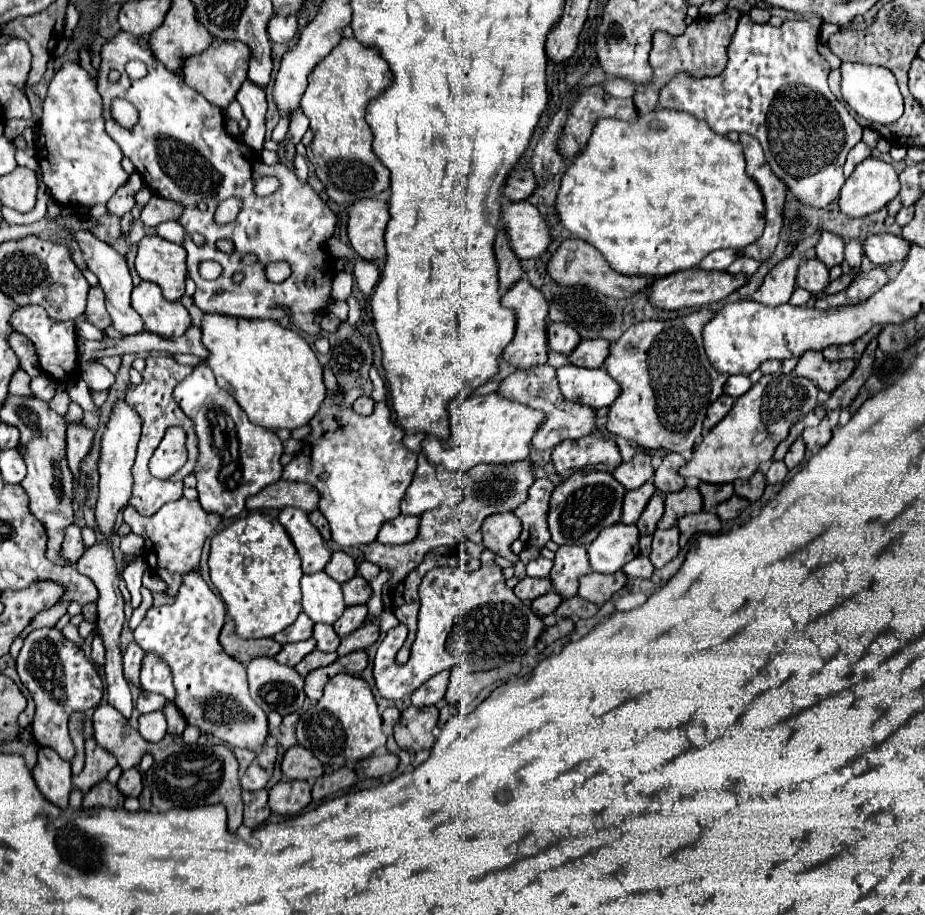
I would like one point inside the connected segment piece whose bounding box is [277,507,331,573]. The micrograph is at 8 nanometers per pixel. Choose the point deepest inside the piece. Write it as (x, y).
(314, 554)

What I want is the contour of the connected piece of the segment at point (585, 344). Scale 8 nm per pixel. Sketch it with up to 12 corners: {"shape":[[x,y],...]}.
{"shape":[[581,341],[569,355],[577,367],[603,367],[609,341]]}

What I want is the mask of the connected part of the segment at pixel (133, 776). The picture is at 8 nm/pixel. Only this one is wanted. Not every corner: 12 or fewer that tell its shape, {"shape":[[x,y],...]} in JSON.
{"shape":[[139,769],[123,771],[117,781],[125,797],[139,797],[141,775]]}

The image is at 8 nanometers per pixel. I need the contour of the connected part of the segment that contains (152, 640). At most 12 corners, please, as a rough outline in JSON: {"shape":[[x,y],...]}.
{"shape":[[185,573],[135,641],[171,667],[189,725],[259,751],[245,667],[223,653],[225,603]]}

